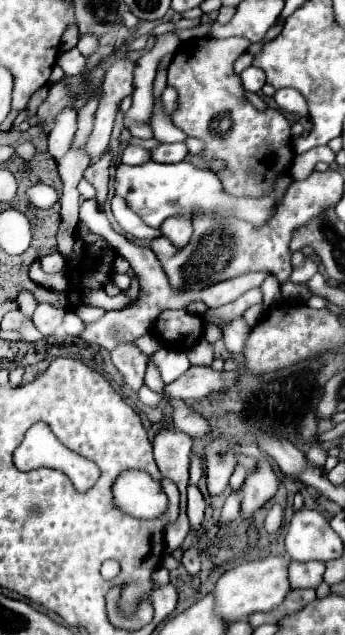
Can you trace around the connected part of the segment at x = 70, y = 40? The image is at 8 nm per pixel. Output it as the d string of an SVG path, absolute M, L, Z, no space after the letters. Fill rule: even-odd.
M75 26L67 28L65 34L63 34L63 50L71 50L71 48L75 48L77 40L79 40L79 30L77 30Z

